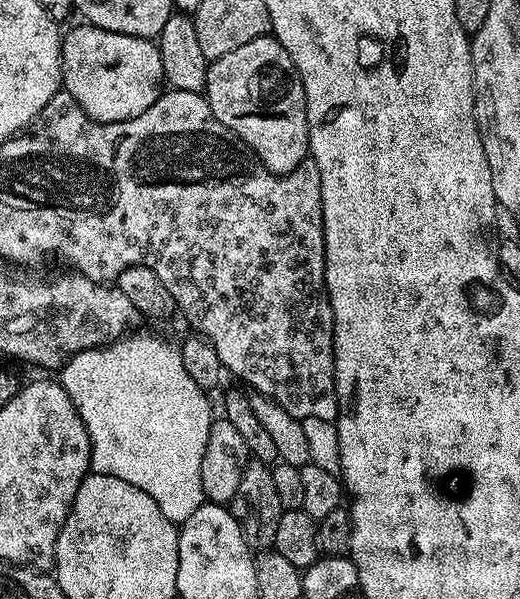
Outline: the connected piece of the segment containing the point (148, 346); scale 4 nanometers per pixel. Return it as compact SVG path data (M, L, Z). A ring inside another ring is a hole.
M127 333L125 336L116 339L115 342L109 342L107 346L97 346L91 350L85 350L79 354L73 354L66 365L60 371L60 381L64 392L76 404L76 412L80 412L80 420L84 422L84 428L90 437L90 468L95 474L104 476L116 476L116 480L125 480L126 483L132 484L132 488L140 488L140 492L148 492L156 504L160 504L160 512L168 516L176 524L184 523L196 508L203 504L202 485L200 484L200 464L204 460L204 448L208 448L208 432L210 425L216 421L215 415L210 415L210 402L207 391L202 390L188 376L188 371L184 369L184 360L182 351L177 345L165 342L158 334L134 334Z

